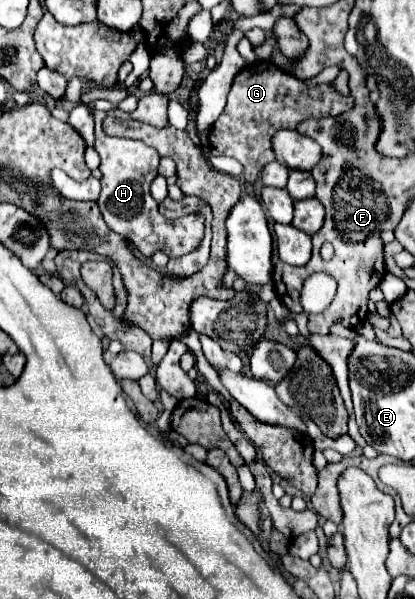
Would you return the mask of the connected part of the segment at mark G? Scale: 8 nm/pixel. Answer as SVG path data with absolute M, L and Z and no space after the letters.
M258 60L254 64L256 66L238 72L228 94L228 104L208 132L210 152L214 156L236 158L244 166L246 182L250 184L254 184L260 170L274 160L270 138L276 130L294 130L308 116L336 116L354 108L354 98L338 94L330 82L306 86L302 80L280 70L268 60Z

